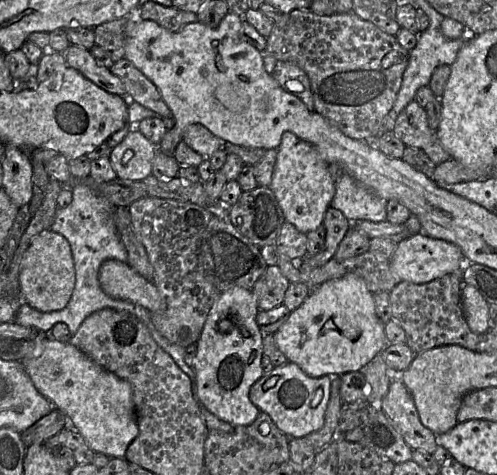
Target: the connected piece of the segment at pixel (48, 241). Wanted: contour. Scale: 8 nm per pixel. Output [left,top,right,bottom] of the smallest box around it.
[20,230,76,312]

